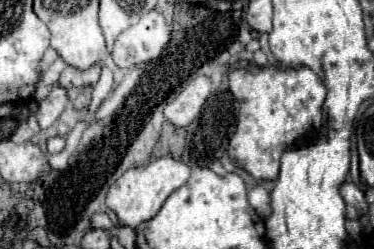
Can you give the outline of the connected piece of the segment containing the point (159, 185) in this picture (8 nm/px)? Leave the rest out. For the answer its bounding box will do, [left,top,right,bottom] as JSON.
[107,156,191,228]

